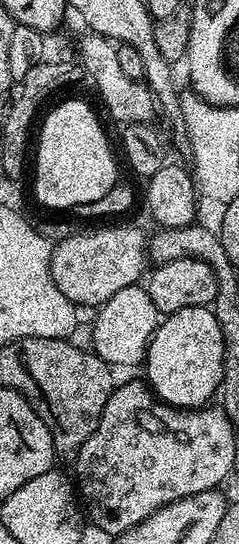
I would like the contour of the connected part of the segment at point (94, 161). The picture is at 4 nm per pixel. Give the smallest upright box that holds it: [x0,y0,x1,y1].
[34,98,118,211]

